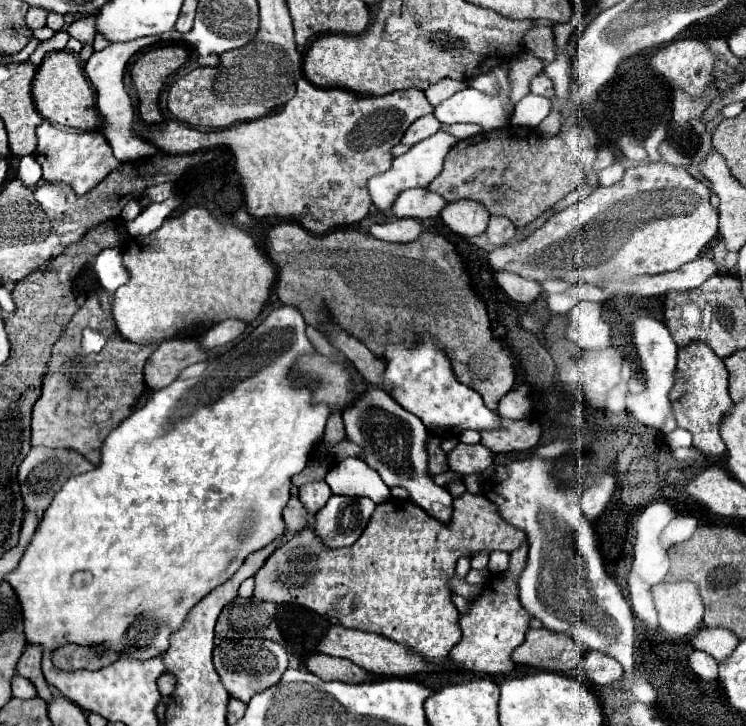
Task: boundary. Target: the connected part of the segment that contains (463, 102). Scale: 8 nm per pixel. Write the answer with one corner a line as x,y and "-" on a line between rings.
506,64
492,70
500,82
498,96
486,96
474,88
466,88
454,94
452,98
448,98
446,102
442,102
440,106
436,106
434,116
440,122
446,122
448,126
458,124
458,122
478,124
482,126
482,130
496,130
500,126
508,126
512,110
508,102
510,80
508,80
506,70
508,70

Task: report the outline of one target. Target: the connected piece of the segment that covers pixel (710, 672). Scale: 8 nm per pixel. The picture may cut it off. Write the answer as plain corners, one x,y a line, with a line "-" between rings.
694,650
690,654
690,668
702,678
702,680
718,680
718,664
712,656

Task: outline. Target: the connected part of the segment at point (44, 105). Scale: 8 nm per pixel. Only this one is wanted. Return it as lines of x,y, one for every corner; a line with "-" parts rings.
50,52
44,62
38,66
32,82
32,100
38,114
44,120
72,126
78,130
96,130
100,128
100,116
94,108
94,92
82,72
82,64
72,52

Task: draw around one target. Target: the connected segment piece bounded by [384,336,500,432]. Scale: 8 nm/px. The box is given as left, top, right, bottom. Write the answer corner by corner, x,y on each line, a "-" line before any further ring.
428,336
422,344
414,346
388,346
386,348
386,372
384,384
392,388
392,398
400,402
408,412
416,414
424,426
432,432
440,432
444,428
460,428
460,430
494,430
500,424
496,412
488,410
472,388
456,382
448,360
440,354
440,346
432,342

